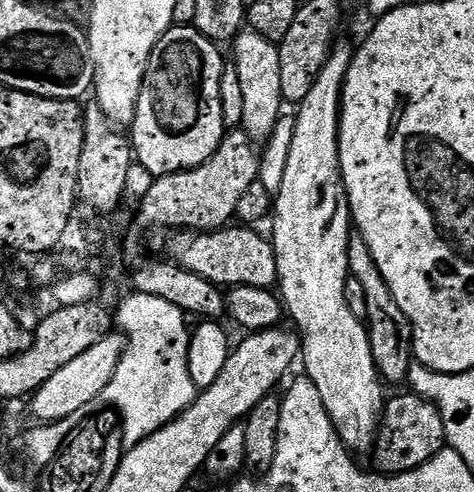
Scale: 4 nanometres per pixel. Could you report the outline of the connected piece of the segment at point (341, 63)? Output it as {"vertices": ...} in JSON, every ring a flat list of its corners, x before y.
{"vertices":[[334,44,307,99,303,99,296,110,290,155,272,208,271,242,278,264,275,285,288,316,293,316,297,324,295,329,301,338,300,360,303,365,305,361,304,376,319,387,319,399,323,399,323,407,327,407,327,415,339,439,346,449,357,454,368,449,370,452,376,446,387,392,371,355,366,322,347,307,345,288,350,276,347,247,351,214,341,181,339,135,341,89,354,50,341,44]]}

